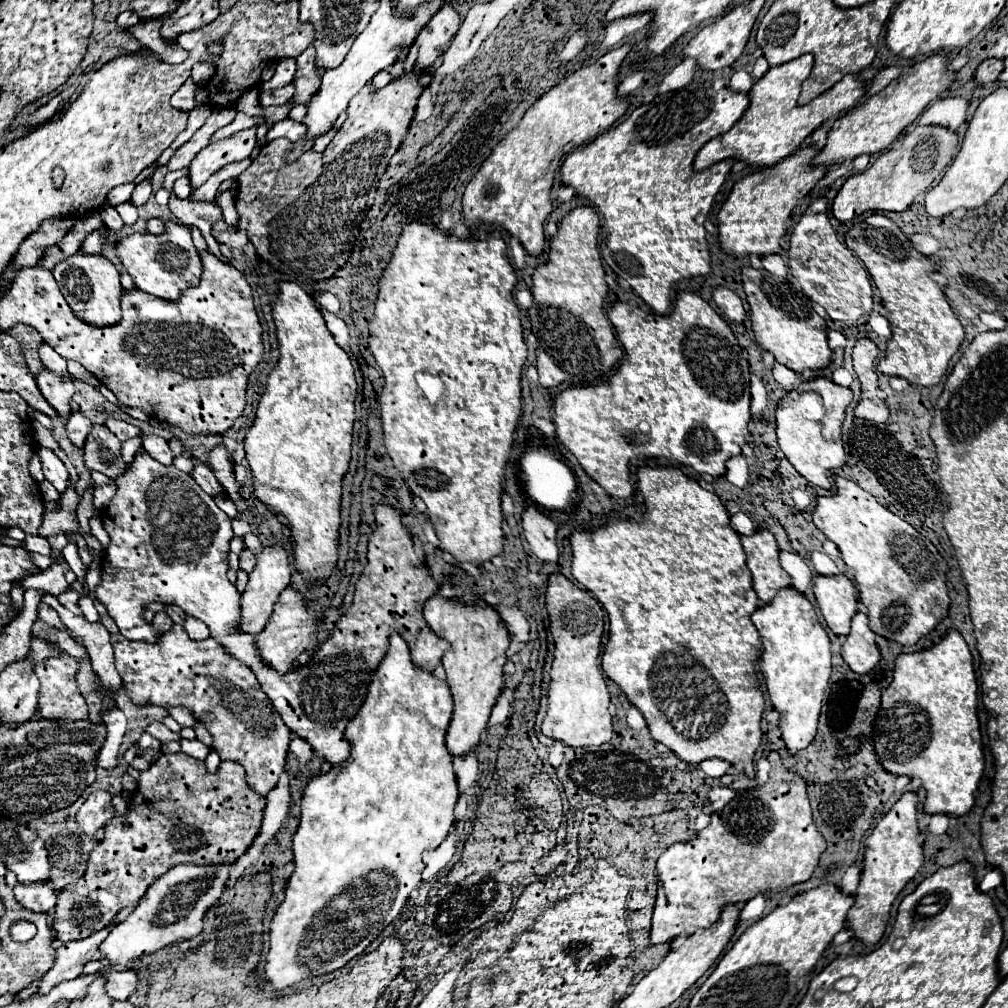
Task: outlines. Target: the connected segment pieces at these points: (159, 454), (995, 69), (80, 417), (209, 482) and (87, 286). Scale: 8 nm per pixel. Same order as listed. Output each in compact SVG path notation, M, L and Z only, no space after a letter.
M147 436L147 438L143 438L143 450L153 460L157 460L163 466L169 466L171 460L173 460L173 454L171 454L171 450L167 446L167 440L163 440L159 436Z
M987 58L977 66L975 82L977 84L991 84L997 80L997 76L1003 72L1003 62L997 58Z
M81 410L71 412L69 418L67 418L65 428L67 428L67 436L69 436L69 440L71 440L77 448L83 448L83 440L87 438L87 434L89 434L89 430L91 430L91 422L89 422L89 418L87 418Z
M197 464L197 466L193 468L191 478L193 478L209 496L217 496L217 494L223 492L223 488L221 488L221 484L217 482L217 478L213 476L213 472L211 472L207 466L203 466L203 464Z
M77 252L75 256L69 256L67 260L61 260L53 268L53 276L69 302L71 310L85 322L91 322L95 326L111 326L121 320L121 308L119 308L119 296L123 294L123 288L119 284L119 272L111 260L107 260L101 254L85 254Z

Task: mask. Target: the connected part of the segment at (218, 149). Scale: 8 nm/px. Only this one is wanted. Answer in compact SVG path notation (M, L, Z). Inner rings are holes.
M247 128L225 140L205 146L191 162L191 172L189 172L191 188L199 188L201 184L205 184L207 178L213 172L217 172L219 168L223 168L225 164L249 158L251 150L257 142L255 132L257 132L257 128Z

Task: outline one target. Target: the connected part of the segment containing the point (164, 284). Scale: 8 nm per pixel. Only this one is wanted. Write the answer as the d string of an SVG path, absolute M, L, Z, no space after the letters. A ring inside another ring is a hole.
M171 220L165 224L163 234L131 234L119 240L117 256L133 276L135 286L157 298L177 300L183 288L195 286L201 278L201 260L191 240L191 228Z

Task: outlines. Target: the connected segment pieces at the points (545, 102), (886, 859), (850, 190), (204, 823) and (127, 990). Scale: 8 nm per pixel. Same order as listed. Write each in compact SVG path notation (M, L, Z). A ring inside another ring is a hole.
M623 44L601 56L595 64L579 68L525 112L523 120L493 148L493 154L483 162L463 194L463 216L469 228L481 222L499 224L515 236L531 256L543 252L543 224L553 210L549 190L559 162L575 148L589 144L609 130L629 106L627 98L617 98L615 94L615 76L629 50L631 46Z
M905 792L901 798L891 806L891 810L871 828L865 840L865 860L863 872L859 880L859 888L855 894L855 904L849 914L849 928L855 936L867 944L875 946L885 934L885 926L889 920L889 910L895 896L901 888L917 874L923 864L923 846L919 842L919 826L917 826L917 794Z
M915 126L907 132L897 148L883 152L865 172L853 174L833 200L833 216L839 222L849 222L867 210L907 210L913 200L927 192L937 176L949 166L957 152L957 134L943 126Z
M159 754L155 762L147 770L139 772L137 788L127 800L127 812L115 814L111 822L105 826L105 836L99 844L89 852L87 872L73 884L67 884L57 894L59 916L67 920L67 908L71 904L87 904L87 928L79 928L79 936L87 938L99 930L103 930L115 914L125 906L135 906L147 884L167 872L167 868L187 862L187 864L221 864L235 862L253 838L259 834L261 818L263 818L265 798L253 792L245 782L245 770L237 762L221 762L215 774L205 770L205 764L183 754Z
M111 970L107 974L107 994L113 1000L127 1000L139 984L139 974L135 970Z

